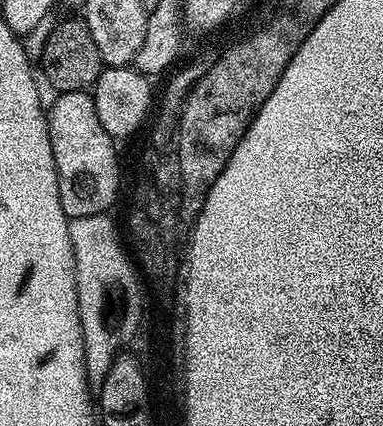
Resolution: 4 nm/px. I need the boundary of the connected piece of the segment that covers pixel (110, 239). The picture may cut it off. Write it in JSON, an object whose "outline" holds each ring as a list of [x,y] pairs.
{"outline":[[[93,214],[69,222],[70,241],[73,245],[74,286],[77,288],[77,310],[81,320],[82,346],[85,350],[85,372],[88,388],[95,392],[101,383],[101,367],[95,342],[95,296],[108,294],[116,288],[118,295],[131,296],[135,300],[135,284],[131,284],[131,272],[127,272],[130,262],[129,252],[119,241],[119,232],[110,220],[110,215]]]}

